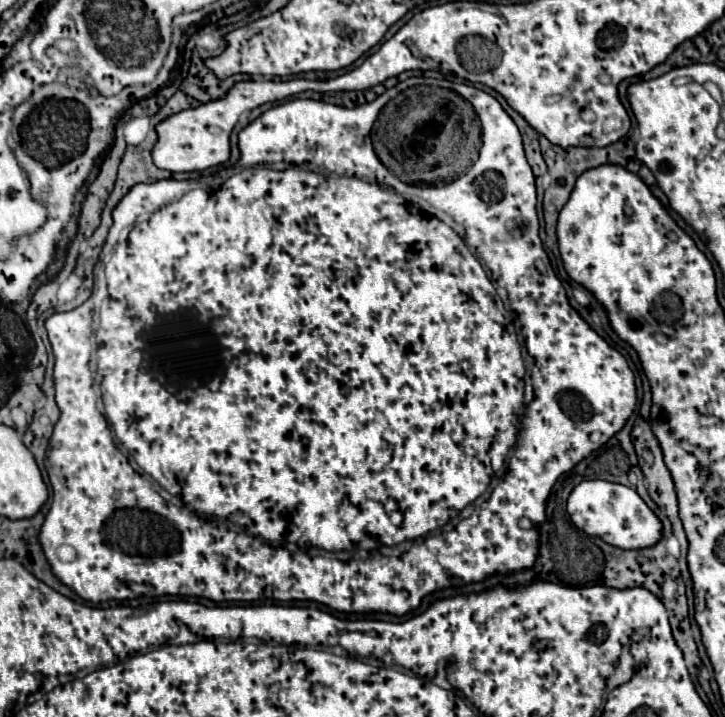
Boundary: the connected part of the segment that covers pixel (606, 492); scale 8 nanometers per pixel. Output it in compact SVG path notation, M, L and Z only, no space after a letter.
M581 482L569 496L569 516L573 524L589 536L599 536L608 544L623 550L638 550L653 546L661 538L661 522L641 500L641 496L623 484L615 482Z

